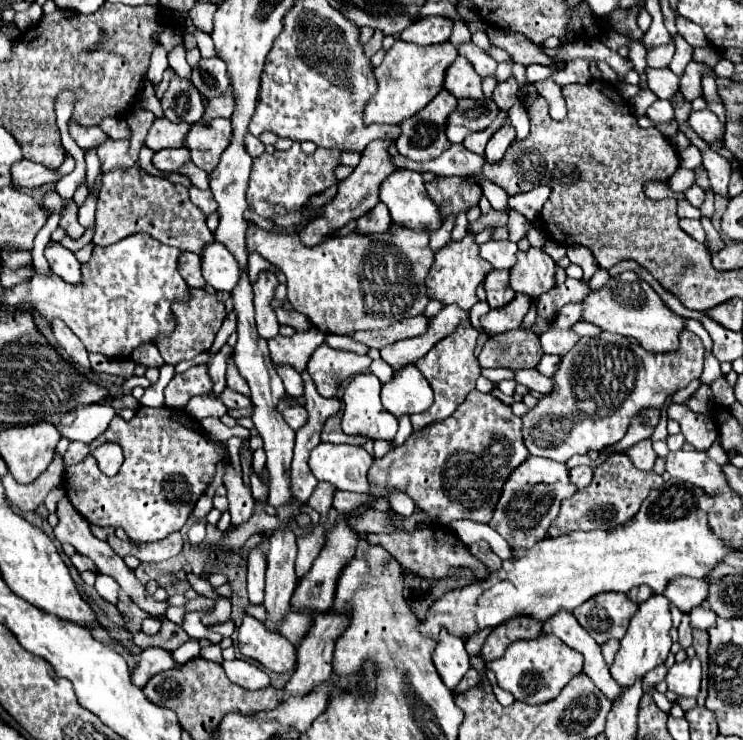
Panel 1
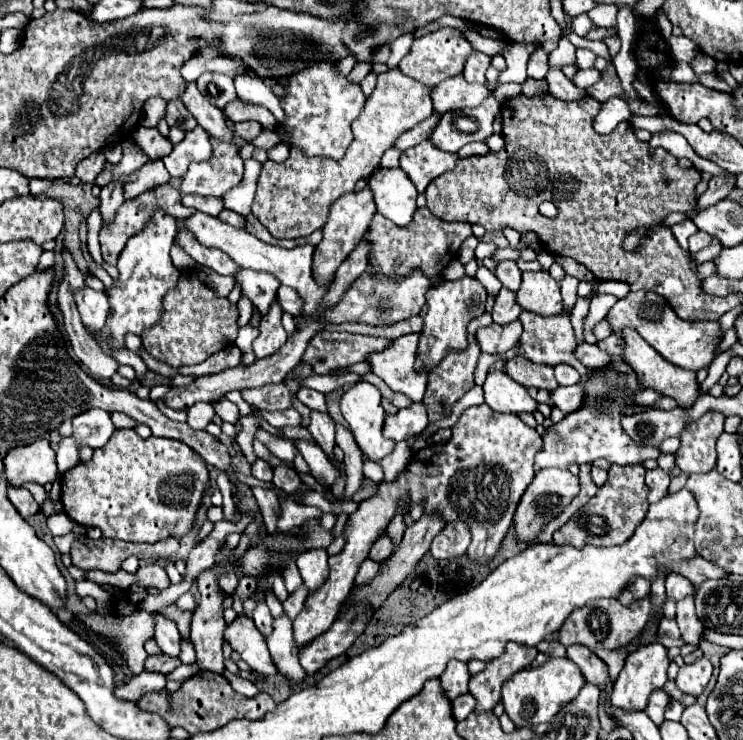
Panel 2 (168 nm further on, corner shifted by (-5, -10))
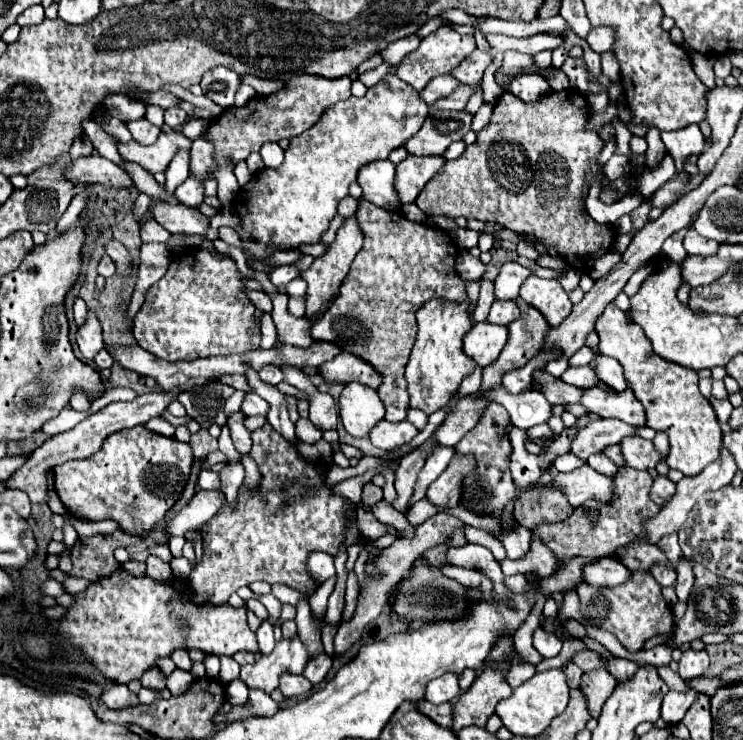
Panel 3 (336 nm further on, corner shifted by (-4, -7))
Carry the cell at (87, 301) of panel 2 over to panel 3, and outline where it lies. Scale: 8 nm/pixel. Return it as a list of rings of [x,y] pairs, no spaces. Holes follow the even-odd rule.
[[[87,310],[87,318],[77,330],[77,344],[79,344],[81,354],[87,360],[93,360],[93,356],[105,346],[103,344],[101,322],[99,322],[99,318],[97,318],[97,314],[93,310]]]

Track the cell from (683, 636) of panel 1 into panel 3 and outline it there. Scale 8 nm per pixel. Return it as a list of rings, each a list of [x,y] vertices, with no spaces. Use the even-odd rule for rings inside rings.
[[[683,558],[677,566],[677,584],[675,584],[679,602],[687,602],[691,586],[693,586],[693,570],[691,570],[691,564],[687,564],[687,560]]]

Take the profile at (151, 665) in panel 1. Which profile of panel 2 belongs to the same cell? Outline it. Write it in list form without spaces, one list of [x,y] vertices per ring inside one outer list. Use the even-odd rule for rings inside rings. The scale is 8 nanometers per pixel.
[[[142,671],[140,675],[132,677],[126,685],[116,687],[116,697],[124,699],[124,701],[132,701],[136,703],[142,695],[152,693],[152,691],[162,691],[166,685],[166,677],[158,675],[158,673],[148,673]]]

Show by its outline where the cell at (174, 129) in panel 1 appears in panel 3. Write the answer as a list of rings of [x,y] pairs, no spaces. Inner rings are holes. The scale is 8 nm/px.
[[[145,118],[141,120],[135,120],[135,122],[127,122],[127,128],[129,132],[133,134],[133,138],[143,144],[143,146],[149,146],[149,144],[155,144],[155,140],[159,138],[161,130],[157,126],[153,126],[151,122],[147,122]]]

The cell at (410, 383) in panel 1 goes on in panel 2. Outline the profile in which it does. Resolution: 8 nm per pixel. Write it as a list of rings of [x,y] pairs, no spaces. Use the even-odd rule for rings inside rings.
[[[412,403],[408,409],[400,409],[396,415],[386,415],[384,437],[392,441],[406,441],[412,435],[420,435],[428,425],[424,403]]]

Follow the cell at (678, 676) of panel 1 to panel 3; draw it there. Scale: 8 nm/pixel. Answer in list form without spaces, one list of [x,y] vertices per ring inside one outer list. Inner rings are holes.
[[[685,650],[681,660],[679,660],[679,676],[683,680],[693,680],[699,676],[705,676],[709,668],[709,656],[705,650],[697,652],[697,650]]]

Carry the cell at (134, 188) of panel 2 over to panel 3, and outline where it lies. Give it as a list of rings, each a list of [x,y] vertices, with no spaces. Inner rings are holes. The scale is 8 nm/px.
[[[99,154],[75,160],[65,176],[77,184],[103,184],[111,188],[131,188],[133,186],[131,176],[121,166],[117,166],[115,162]]]

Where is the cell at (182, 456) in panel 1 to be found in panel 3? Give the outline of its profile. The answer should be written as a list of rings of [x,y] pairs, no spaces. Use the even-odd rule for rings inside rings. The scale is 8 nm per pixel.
[[[137,426],[107,436],[101,450],[91,458],[55,466],[55,492],[75,518],[115,520],[123,532],[143,536],[153,532],[181,498],[191,466],[193,452],[189,444]]]

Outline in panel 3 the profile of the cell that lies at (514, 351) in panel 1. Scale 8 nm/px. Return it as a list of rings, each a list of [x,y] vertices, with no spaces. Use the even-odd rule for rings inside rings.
[[[535,370],[533,372],[533,380],[539,382],[543,386],[543,394],[551,404],[575,404],[579,402],[579,392],[581,388],[575,388],[571,384],[565,384],[561,378],[551,376],[545,370]]]

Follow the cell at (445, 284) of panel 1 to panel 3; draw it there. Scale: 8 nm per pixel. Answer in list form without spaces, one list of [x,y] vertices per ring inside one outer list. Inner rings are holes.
[[[469,298],[461,302],[451,300],[429,300],[417,310],[417,324],[419,334],[415,346],[411,350],[405,378],[407,378],[407,392],[411,398],[411,406],[423,410],[427,416],[435,410],[449,404],[451,396],[457,392],[461,380],[473,372],[477,366],[465,352],[463,352],[463,336],[473,328],[471,320],[471,302]]]

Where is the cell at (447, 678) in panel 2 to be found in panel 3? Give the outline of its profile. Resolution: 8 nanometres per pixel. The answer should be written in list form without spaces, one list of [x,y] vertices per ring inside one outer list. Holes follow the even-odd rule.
[[[447,672],[441,678],[431,680],[431,684],[427,684],[425,700],[429,700],[431,704],[443,704],[443,702],[453,702],[459,694],[461,694],[459,676],[455,672]]]

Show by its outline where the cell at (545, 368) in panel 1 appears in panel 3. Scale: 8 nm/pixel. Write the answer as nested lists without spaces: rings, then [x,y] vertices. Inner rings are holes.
[[[573,366],[573,368],[567,368],[561,376],[563,382],[567,384],[573,384],[573,386],[579,386],[579,388],[591,388],[595,386],[599,380],[595,376],[595,370],[591,370],[589,366]]]

